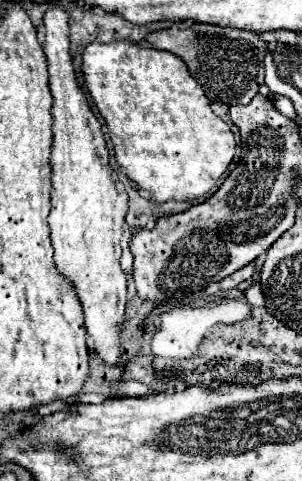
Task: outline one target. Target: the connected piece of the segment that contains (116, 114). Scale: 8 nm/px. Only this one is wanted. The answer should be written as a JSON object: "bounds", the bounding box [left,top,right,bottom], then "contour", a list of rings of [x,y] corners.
{"bounds":[82,41,236,205],"contour":[[[130,41],[108,45],[92,43],[84,49],[82,73],[92,101],[108,125],[120,169],[130,181],[138,185],[138,189],[148,191],[156,205],[166,201],[202,199],[216,187],[218,179],[232,163],[236,139],[230,125],[212,113],[210,99],[188,73],[180,57],[168,51],[138,47]]]}

